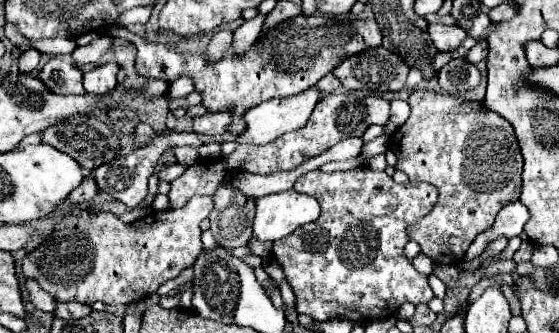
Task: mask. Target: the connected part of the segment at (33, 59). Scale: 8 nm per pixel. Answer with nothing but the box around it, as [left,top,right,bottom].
[19,48,41,74]

